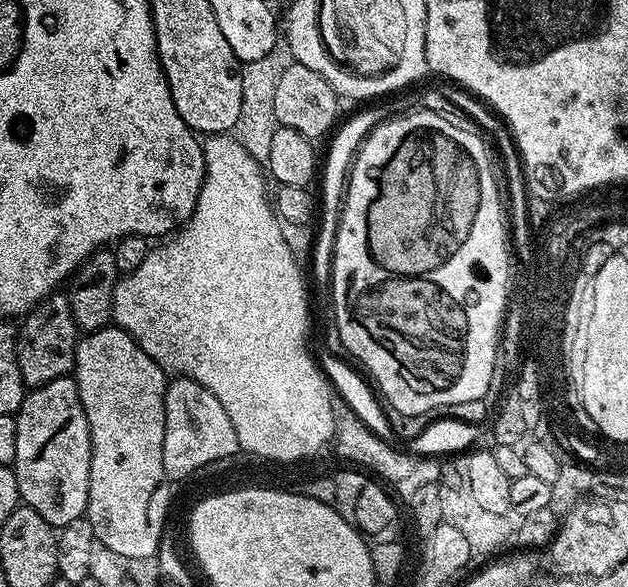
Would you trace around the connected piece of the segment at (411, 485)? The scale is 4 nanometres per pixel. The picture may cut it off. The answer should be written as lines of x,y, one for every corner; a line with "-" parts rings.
334,397
332,399
334,422
335,422
335,436
333,439
333,447
336,452
350,465
355,465
356,462
363,462
373,466
377,472
381,472
383,476
387,476
396,488
399,488
403,494
413,496
417,489
424,484
438,483
443,474
442,465
439,466
440,461
434,457
415,454
404,450
401,452
395,450
393,445
388,441
383,440
377,434
371,432
356,414
352,412
343,398

